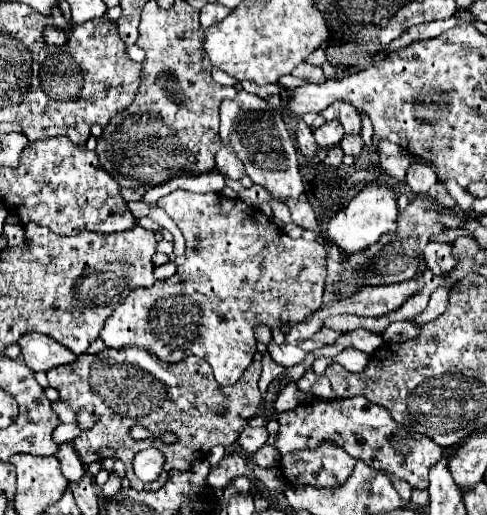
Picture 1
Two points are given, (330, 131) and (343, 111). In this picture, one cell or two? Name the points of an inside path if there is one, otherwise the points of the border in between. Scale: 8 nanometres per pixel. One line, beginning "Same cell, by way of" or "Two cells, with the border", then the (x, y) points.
Two cells, with the border (326, 121), (337, 119), (338, 123), (342, 124), (342, 127), (344, 128), (344, 133)

